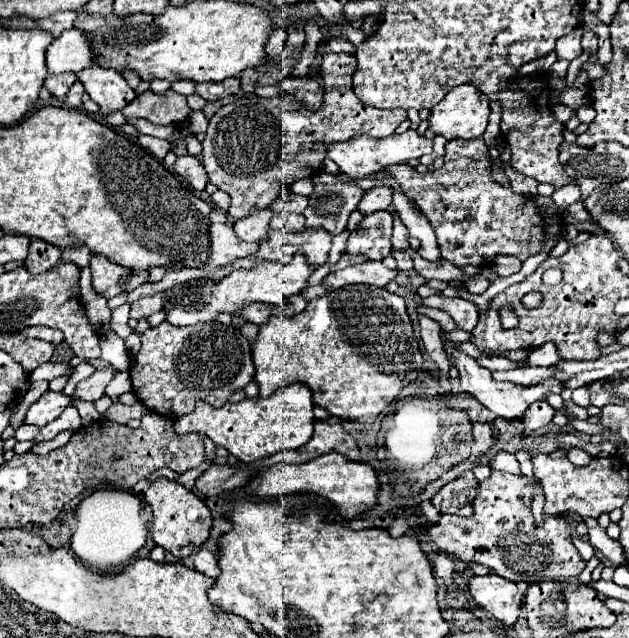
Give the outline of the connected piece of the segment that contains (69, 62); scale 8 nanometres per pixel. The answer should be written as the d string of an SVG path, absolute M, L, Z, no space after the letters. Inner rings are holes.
M79 29L63 31L53 43L47 47L47 71L51 75L73 71L79 73L85 67L93 65L93 53L89 53L91 43L87 41L85 33Z

